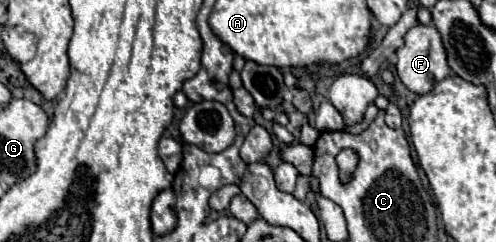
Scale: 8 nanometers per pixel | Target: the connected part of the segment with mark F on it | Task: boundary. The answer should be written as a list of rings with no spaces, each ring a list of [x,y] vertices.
[[[416,24],[404,34],[404,46],[396,50],[396,72],[404,86],[414,94],[426,94],[434,86],[434,82],[444,80],[450,74],[446,68],[446,52],[442,48],[442,40],[434,24]]]

